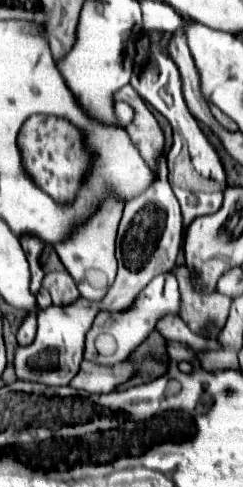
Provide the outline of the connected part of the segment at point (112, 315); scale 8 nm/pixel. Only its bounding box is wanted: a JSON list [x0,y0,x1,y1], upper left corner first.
[84,273,180,365]

